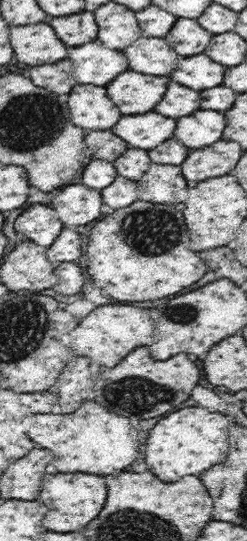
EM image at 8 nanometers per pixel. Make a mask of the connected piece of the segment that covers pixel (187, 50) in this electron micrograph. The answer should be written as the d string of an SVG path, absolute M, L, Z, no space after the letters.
M178 18L165 38L184 58L203 54L212 36L197 20Z

